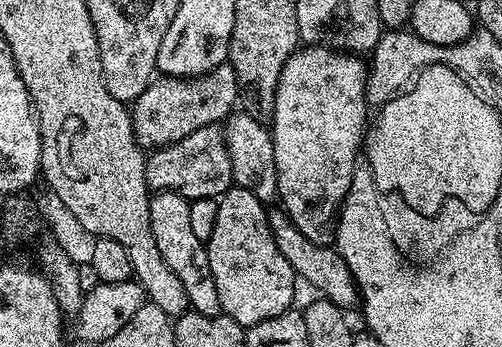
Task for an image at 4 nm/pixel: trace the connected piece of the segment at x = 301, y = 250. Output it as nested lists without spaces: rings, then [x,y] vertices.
[[[280,206],[268,208],[268,225],[274,234],[274,242],[278,246],[278,250],[282,250],[282,258],[286,258],[286,262],[290,262],[290,266],[303,283],[305,280],[310,287],[317,288],[320,291],[317,293],[323,299],[334,302],[339,308],[351,310],[355,304],[357,307],[356,279],[350,272],[350,266],[346,266],[344,259],[336,253],[335,247],[318,244],[315,240],[306,238],[306,234],[302,234],[300,228],[294,226],[288,213]]]

